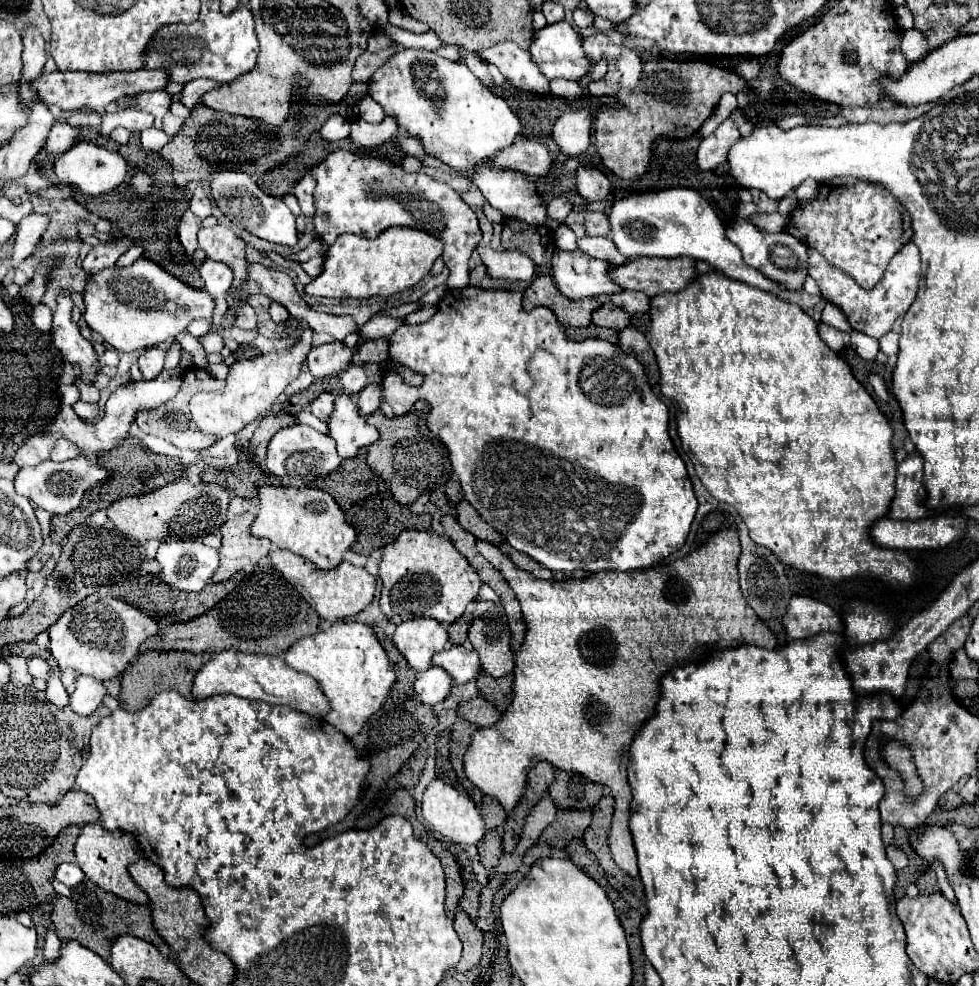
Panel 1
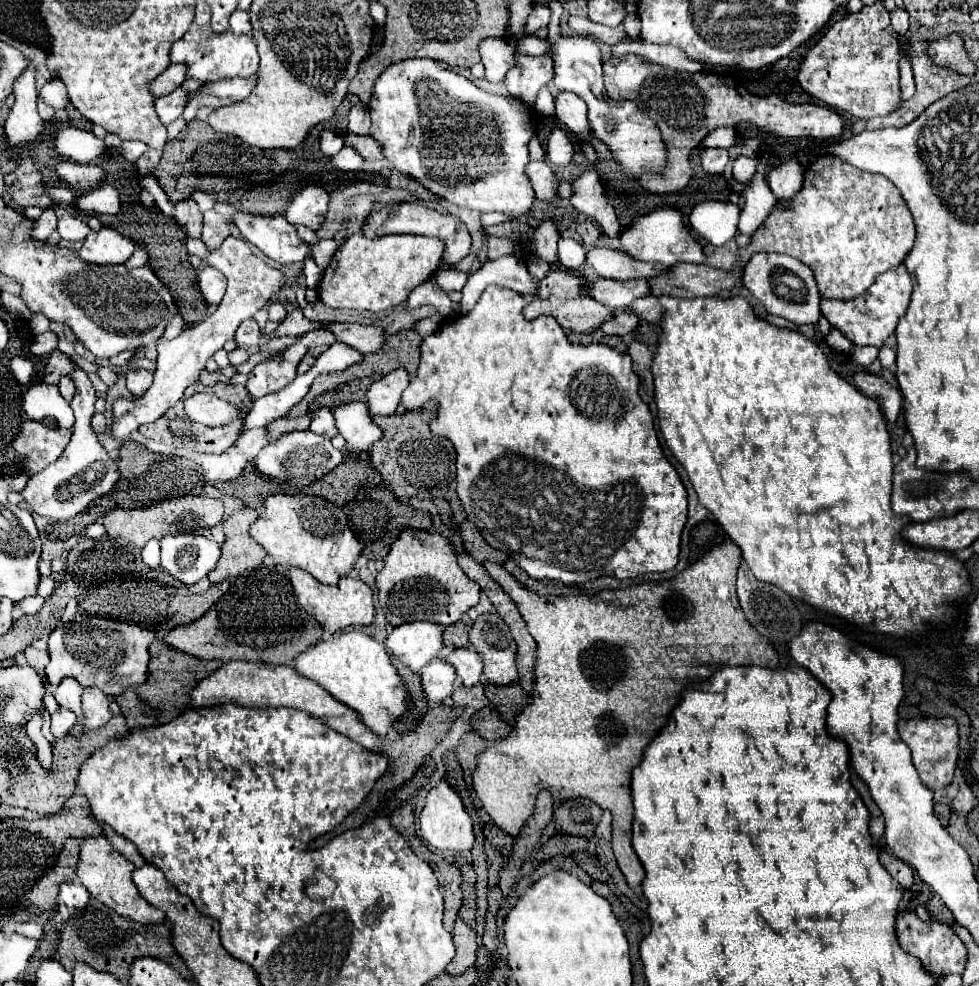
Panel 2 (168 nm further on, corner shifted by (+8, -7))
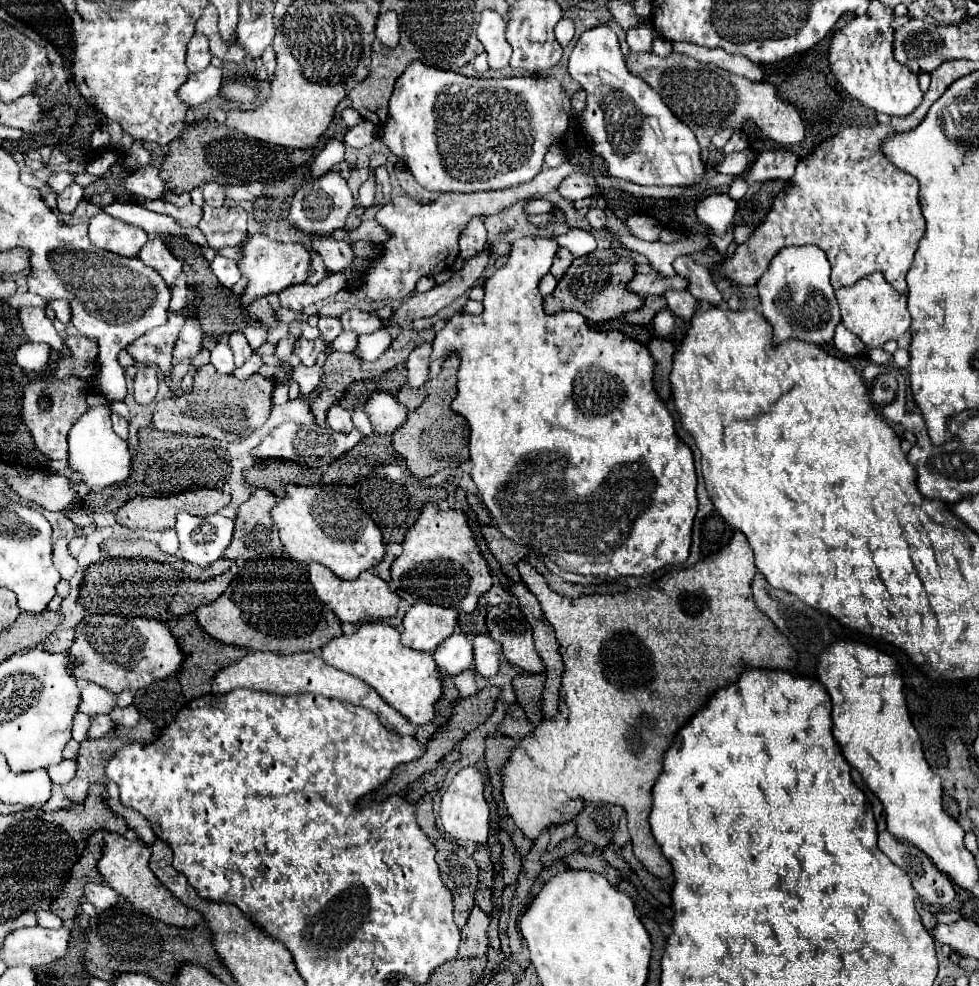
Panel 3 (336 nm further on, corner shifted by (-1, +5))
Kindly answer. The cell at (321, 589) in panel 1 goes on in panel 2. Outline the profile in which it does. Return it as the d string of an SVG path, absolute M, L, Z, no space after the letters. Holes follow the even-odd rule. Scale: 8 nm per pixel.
M291 568L289 578L291 578L291 584L295 588L295 596L301 604L301 608L307 610L311 616L315 616L315 620L323 626L323 630L335 634L335 632L341 632L347 626L373 624L373 620L375 620L373 590L365 582L355 580L351 576L345 576L345 578L339 580L339 584L325 586L319 580L315 580L309 572L299 570L299 568Z

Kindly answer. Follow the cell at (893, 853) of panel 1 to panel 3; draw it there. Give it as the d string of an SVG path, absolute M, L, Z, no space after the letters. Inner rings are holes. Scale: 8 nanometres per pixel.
M890 832L880 834L878 846L896 866L908 872L920 898L932 902L934 906L948 906L954 900L956 892L952 882L940 874L940 870L930 862L926 854L922 854L922 850L912 844L900 842Z

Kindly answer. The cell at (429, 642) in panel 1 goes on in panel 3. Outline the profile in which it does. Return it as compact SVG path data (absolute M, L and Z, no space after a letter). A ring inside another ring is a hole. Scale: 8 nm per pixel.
M430 604L412 606L400 626L402 644L418 652L434 652L436 646L454 632L456 622L456 610L446 610L442 606Z

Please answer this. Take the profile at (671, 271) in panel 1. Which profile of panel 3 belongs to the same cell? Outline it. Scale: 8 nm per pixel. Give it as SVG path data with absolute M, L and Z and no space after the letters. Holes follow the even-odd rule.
M850 126L834 138L822 142L810 156L802 158L796 166L794 178L776 196L766 220L744 244L738 244L738 250L732 256L726 256L714 266L716 272L738 286L752 286L766 272L770 258L780 248L794 244L816 244L826 252L831 266L830 283L835 290L842 286L854 286L858 278L880 270L894 288L906 292L906 274L926 226L918 202L918 180L908 172L898 170L878 150L878 142L882 142L886 134L894 134L892 126Z

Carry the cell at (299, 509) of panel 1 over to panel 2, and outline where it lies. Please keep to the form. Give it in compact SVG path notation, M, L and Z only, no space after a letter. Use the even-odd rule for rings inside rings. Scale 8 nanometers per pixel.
M265 500L263 514L257 518L257 522L251 526L249 534L269 552L269 556L275 558L275 564L279 566L295 566L303 568L311 576L315 576L323 584L337 584L341 576L347 576L363 552L363 544L355 538L353 530L347 524L345 512L331 504L331 502L271 502Z

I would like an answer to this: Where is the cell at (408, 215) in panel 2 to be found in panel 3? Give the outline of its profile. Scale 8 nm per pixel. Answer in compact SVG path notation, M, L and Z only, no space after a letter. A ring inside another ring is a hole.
M472 218L460 234L460 258L468 260L486 248L486 228L482 218Z

